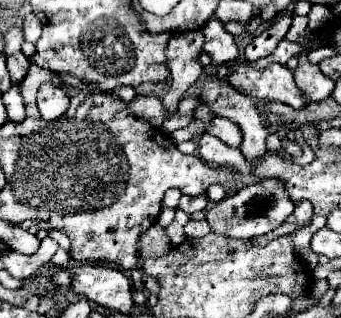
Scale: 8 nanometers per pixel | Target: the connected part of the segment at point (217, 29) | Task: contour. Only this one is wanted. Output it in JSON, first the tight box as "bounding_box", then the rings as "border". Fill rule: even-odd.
{"bounding_box":[202,19,238,65],"border":[[[210,19],[206,27],[202,29],[206,41],[204,41],[204,51],[210,55],[214,65],[222,65],[228,61],[234,61],[238,57],[238,47],[234,43],[234,37],[226,33],[224,23],[218,19]]]}

